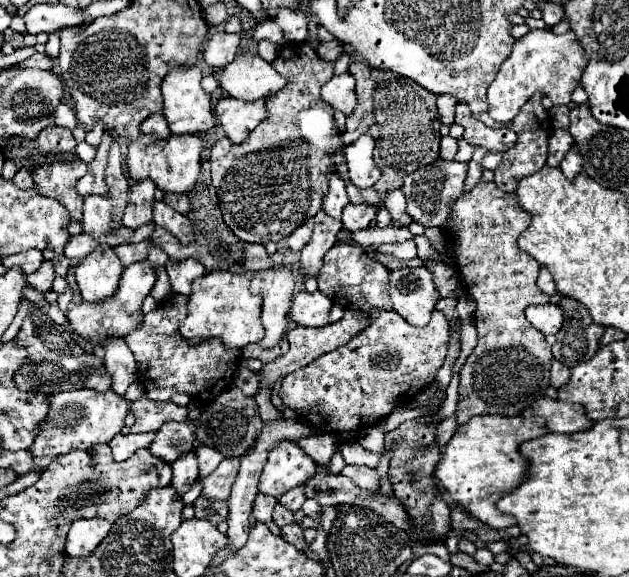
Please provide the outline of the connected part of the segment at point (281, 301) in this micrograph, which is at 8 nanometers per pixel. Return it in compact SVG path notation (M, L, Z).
M275 267L259 271L251 281L251 293L263 297L263 327L265 339L259 341L259 347L273 349L287 331L287 315L291 309L291 299L295 291L295 275L287 267Z

